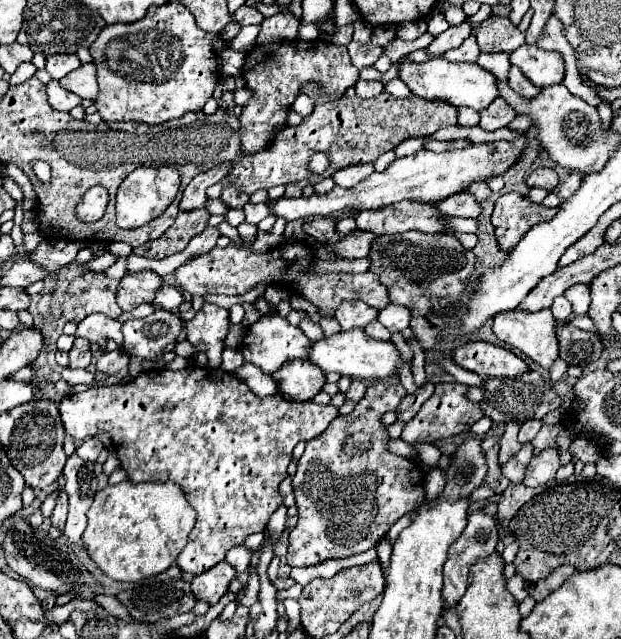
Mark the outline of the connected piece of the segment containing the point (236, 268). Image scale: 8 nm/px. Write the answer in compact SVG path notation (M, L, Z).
M243 241L241 247L237 245L229 245L225 249L219 249L215 247L211 253L207 255L201 255L201 257L195 257L191 261L187 261L185 265L181 265L177 271L175 271L175 283L189 295L205 295L205 293L221 293L221 295L245 295L249 289L253 289L259 281L263 279L271 279L271 281L277 281L281 285L287 285L289 289L297 291L299 295L303 295L307 301L311 301L313 305L317 305L321 309L321 313L325 317L333 317L333 311L337 309L337 305L341 301L351 301L351 299L359 299L359 301L365 301L369 305L373 305L375 309L381 309L389 303L389 295L387 295L387 287L379 283L377 275L373 275L371 271L365 271L365 273L359 273L359 275L347 275L347 273L331 273L331 275L321 275L317 277L313 271L309 271L311 267L311 251L309 247L305 247L303 243L287 243L287 245L281 245L277 249L271 249L271 251L265 251L265 253L253 253L253 243L249 241Z

